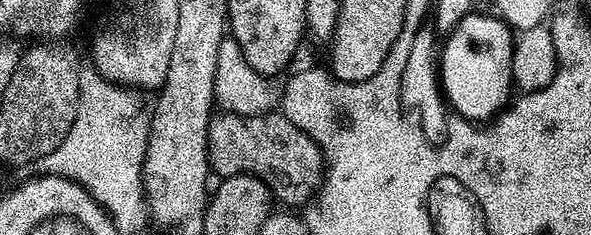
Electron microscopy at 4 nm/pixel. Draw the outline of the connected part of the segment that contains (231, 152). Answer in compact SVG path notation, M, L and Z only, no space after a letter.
M221 111L209 122L209 168L218 178L237 177L241 173L252 173L263 181L270 194L277 197L285 205L298 205L304 207L317 196L318 190L325 180L326 154L309 136L300 130L295 123L285 118L281 111L270 111L268 113L255 113L246 115L243 113L230 113Z

